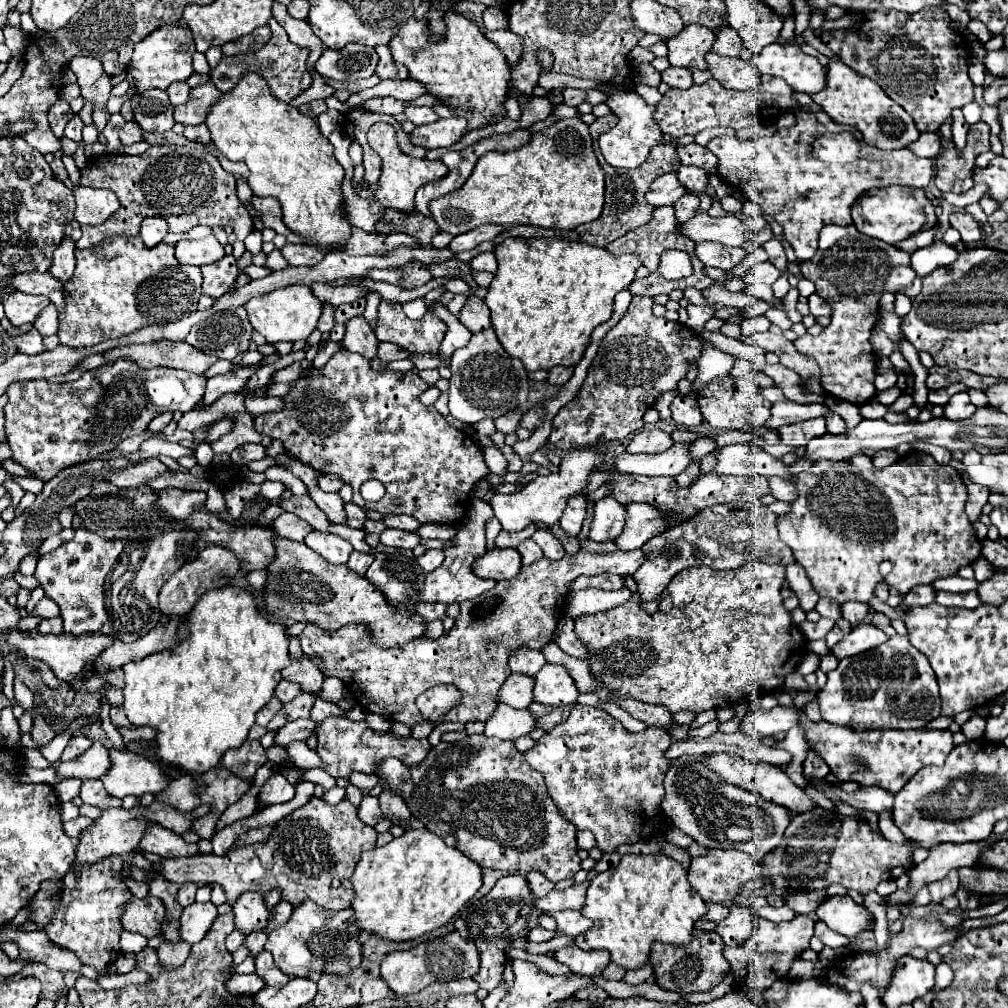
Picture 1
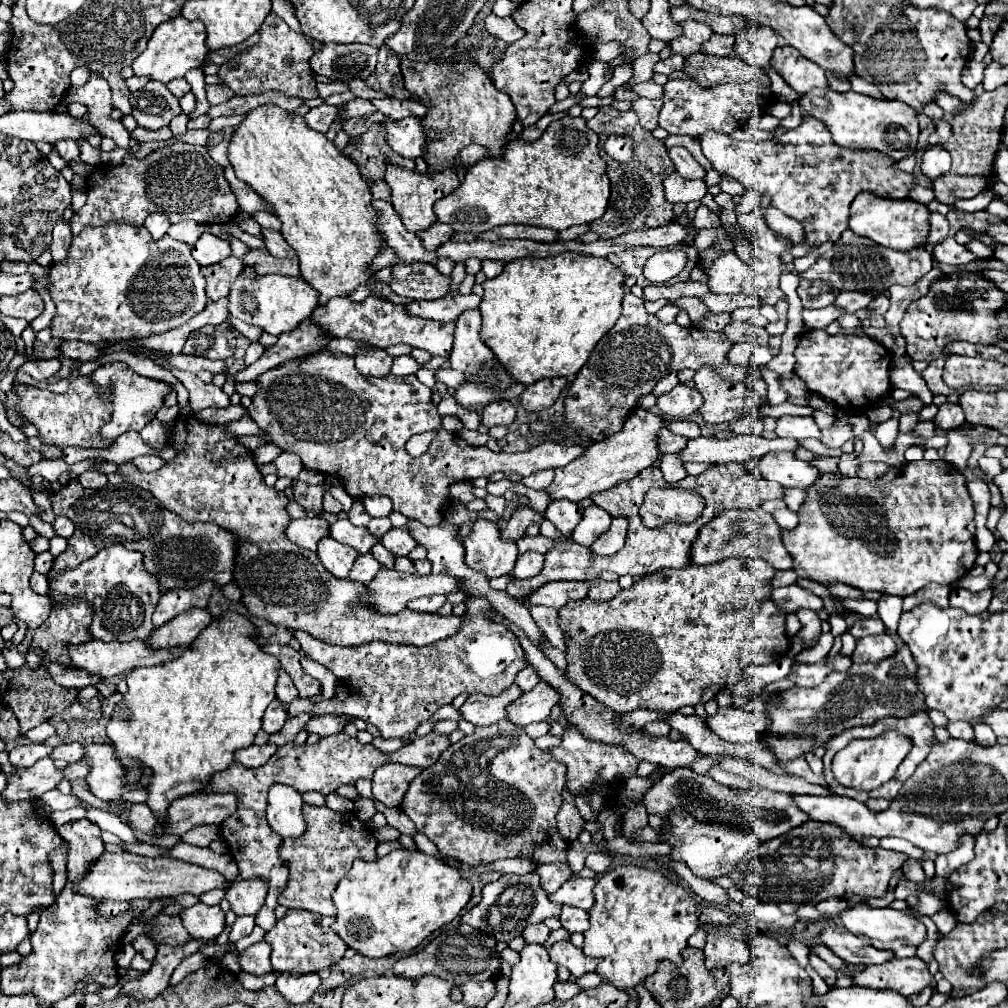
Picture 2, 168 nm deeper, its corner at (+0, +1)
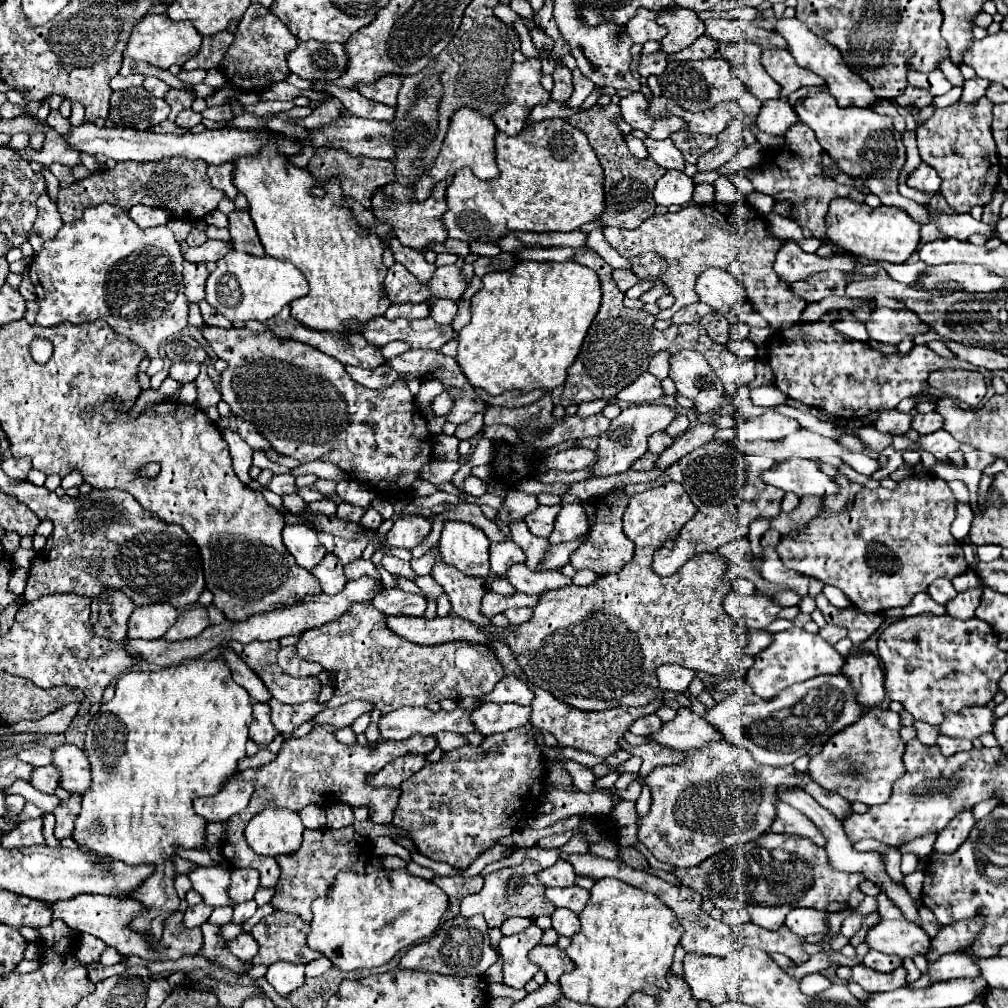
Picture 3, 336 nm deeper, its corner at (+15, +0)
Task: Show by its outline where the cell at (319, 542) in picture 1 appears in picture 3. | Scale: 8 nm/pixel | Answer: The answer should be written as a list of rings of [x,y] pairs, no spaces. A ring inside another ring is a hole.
[[[326,553],[324,561],[320,561],[320,565],[316,565],[316,569],[312,569],[310,573],[318,579],[322,591],[328,595],[340,593],[340,589],[344,589],[346,585],[346,577],[342,573],[340,559],[334,553]]]

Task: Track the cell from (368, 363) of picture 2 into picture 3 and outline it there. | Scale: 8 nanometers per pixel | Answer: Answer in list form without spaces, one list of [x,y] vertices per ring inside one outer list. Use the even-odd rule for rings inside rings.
[[[346,365],[346,373],[360,385],[370,387],[370,389],[384,389],[392,385],[400,375],[390,367],[390,365],[378,365],[376,369],[362,369],[354,365]]]

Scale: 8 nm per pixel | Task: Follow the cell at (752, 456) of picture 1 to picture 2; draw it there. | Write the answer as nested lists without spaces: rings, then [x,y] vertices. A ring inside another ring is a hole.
[[[773,452],[747,464],[761,472],[765,480],[775,480],[783,488],[811,488],[819,480],[819,470],[811,462],[797,460],[793,452]]]

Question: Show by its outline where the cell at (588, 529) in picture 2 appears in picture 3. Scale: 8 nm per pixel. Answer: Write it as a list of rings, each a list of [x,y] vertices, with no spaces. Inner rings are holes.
[[[580,503],[562,505],[562,511],[558,513],[556,523],[554,523],[554,531],[548,539],[550,539],[550,543],[558,545],[564,541],[572,541],[580,535],[586,535],[588,529],[590,529],[588,515]]]

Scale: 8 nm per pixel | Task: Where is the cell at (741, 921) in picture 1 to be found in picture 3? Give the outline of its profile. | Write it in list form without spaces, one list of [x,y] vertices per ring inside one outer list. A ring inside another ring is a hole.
[[[686,953],[684,979],[696,999],[706,999],[712,1005],[726,1001],[726,959],[700,957],[698,953]]]

